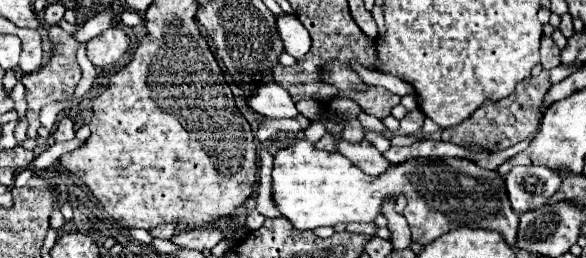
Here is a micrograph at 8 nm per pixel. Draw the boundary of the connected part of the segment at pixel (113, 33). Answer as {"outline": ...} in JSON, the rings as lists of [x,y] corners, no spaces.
{"outline":[[[112,26],[86,44],[86,54],[94,66],[108,66],[128,50],[128,44],[128,34],[122,28]]]}

